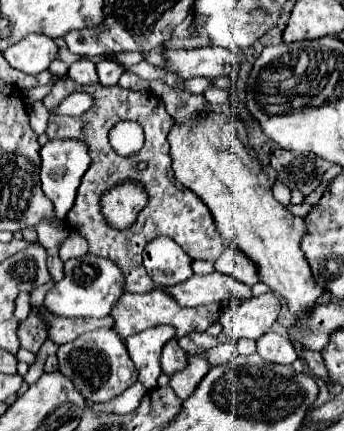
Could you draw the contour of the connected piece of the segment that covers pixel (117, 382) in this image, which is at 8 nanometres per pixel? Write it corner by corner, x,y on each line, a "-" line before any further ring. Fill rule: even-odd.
99,328
81,334
73,342
59,346
57,358
59,358
59,372
73,382
75,390
79,390
87,402
95,402
95,404
107,402
123,394
131,384
137,382
137,370
125,350
123,340
113,330

